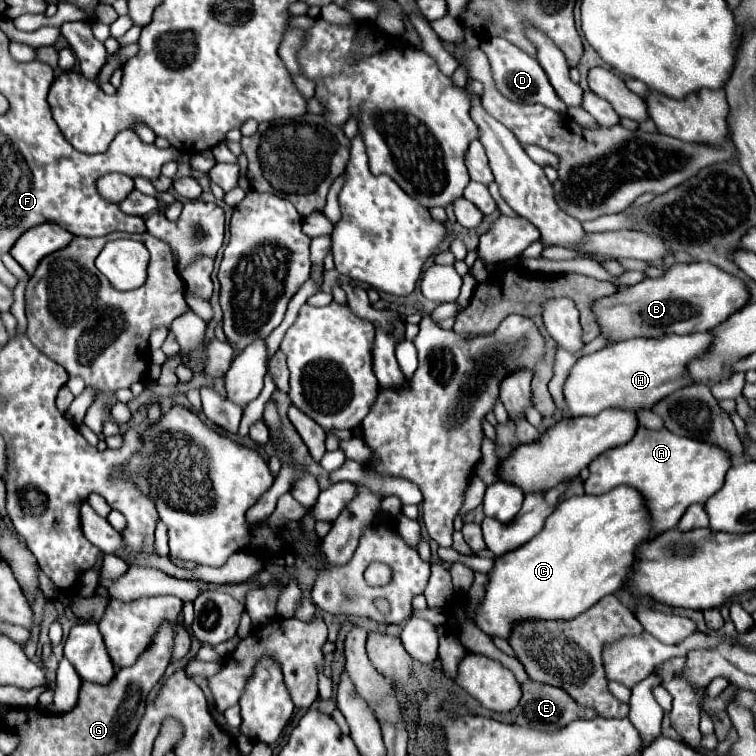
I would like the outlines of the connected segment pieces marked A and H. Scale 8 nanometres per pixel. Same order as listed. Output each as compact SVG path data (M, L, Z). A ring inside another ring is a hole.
M639 427L627 445L605 451L589 465L591 475L583 487L587 495L603 495L615 489L619 483L637 489L651 513L653 535L657 535L675 527L689 505L705 503L715 491L719 491L729 467L731 457L723 453L723 449L679 437L667 429L651 431L647 427Z
M709 333L665 335L663 339L627 339L581 357L569 371L563 395L573 417L597 415L609 407L651 409L673 391L687 387L687 363L699 357L711 343Z

